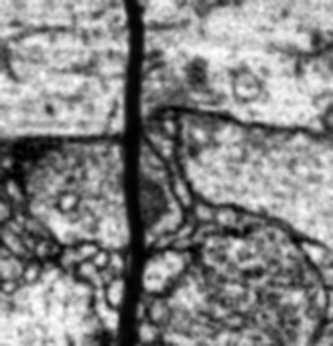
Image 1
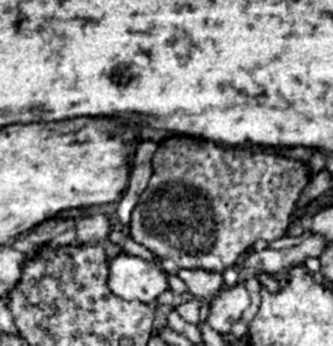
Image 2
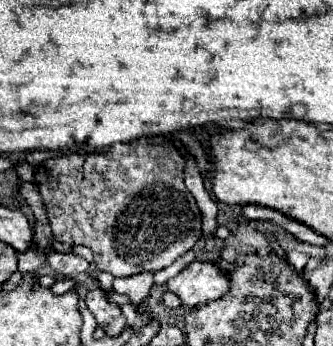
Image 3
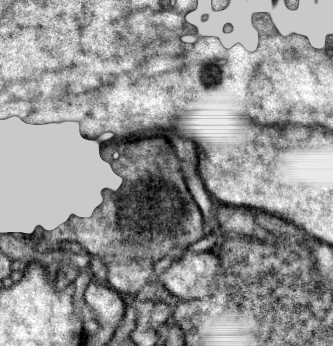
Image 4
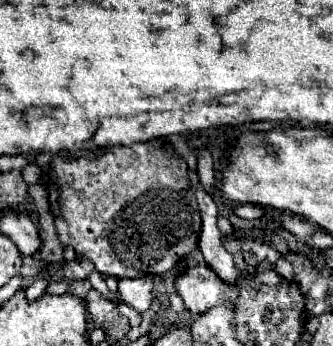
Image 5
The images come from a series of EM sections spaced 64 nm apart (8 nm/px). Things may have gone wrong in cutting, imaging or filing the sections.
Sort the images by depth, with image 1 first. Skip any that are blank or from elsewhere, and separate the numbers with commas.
1, 4, 2, 3, 5

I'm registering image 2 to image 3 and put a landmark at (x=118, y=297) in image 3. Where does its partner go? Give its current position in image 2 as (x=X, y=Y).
(x=214, y=297)

